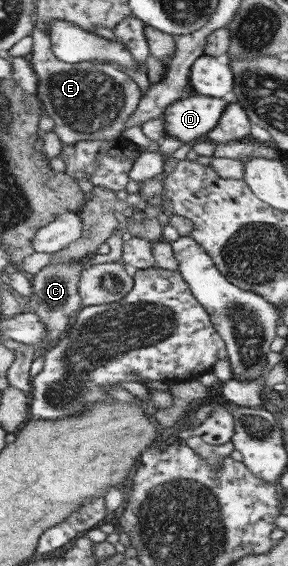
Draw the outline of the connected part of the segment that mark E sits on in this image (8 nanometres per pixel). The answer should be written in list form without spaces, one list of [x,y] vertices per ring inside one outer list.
[[[38,26],[34,27],[31,38],[33,50],[29,58],[39,78],[36,95],[42,100],[45,112],[54,120],[53,130],[63,144],[119,138],[127,120],[143,99],[140,86],[110,63],[87,61],[72,64],[59,60],[53,52],[51,36]]]

